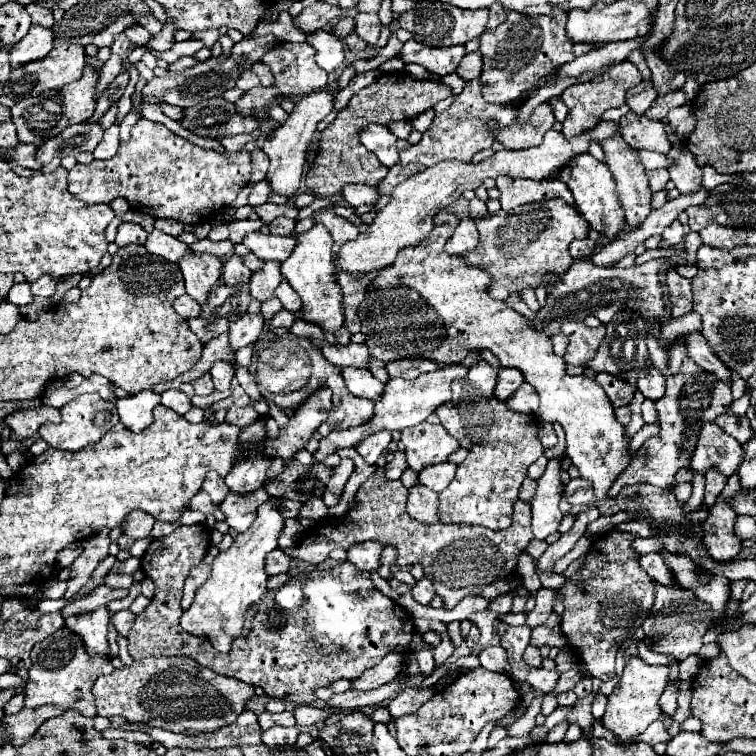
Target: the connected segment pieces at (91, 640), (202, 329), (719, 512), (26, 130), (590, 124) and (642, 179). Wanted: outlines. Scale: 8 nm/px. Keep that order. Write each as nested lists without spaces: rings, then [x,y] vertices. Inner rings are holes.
[[[96,608],[94,612],[86,612],[80,616],[70,616],[66,620],[66,628],[82,636],[86,650],[90,654],[100,654],[110,658],[110,648],[108,648],[108,610],[106,608]]]
[[[226,284],[216,286],[210,290],[206,304],[202,304],[200,316],[186,320],[188,328],[202,344],[206,344],[208,340],[228,332],[228,324],[248,310],[250,298],[248,284],[242,284],[242,288],[230,288]]]
[[[738,474],[730,476],[720,498],[710,508],[708,520],[702,524],[702,544],[706,546],[708,554],[718,562],[734,560],[742,550],[742,540],[734,534],[736,512],[726,504],[726,498],[736,496],[740,490]]]
[[[86,66],[84,76],[80,80],[70,82],[58,90],[46,90],[46,92],[42,92],[42,96],[34,96],[30,100],[16,102],[10,108],[10,112],[12,112],[12,122],[16,126],[16,132],[18,132],[18,140],[24,144],[38,146],[38,144],[46,142],[50,136],[56,136],[66,126],[80,124],[86,118],[90,118],[96,108],[94,96],[96,96],[98,78],[100,78],[100,72],[94,66]]]
[[[622,62],[622,64],[616,64],[612,68],[608,68],[602,76],[590,80],[590,82],[584,82],[584,84],[576,84],[576,86],[570,86],[562,92],[562,102],[570,108],[570,116],[566,118],[566,122],[562,124],[564,130],[562,134],[566,138],[574,138],[590,128],[594,128],[600,120],[600,116],[610,110],[610,108],[618,108],[618,106],[624,106],[626,104],[626,92],[634,86],[642,82],[642,76],[638,72],[638,68],[632,64],[632,62]]]
[[[618,134],[612,136],[612,138],[602,140],[600,146],[602,146],[604,154],[606,154],[606,166],[608,166],[608,170],[612,172],[612,176],[616,180],[616,194],[618,194],[620,204],[624,208],[626,222],[632,228],[636,228],[636,226],[640,226],[646,220],[646,216],[652,210],[652,206],[650,206],[650,202],[652,202],[652,190],[648,186],[648,176],[646,176],[644,166],[642,166],[640,158],[638,158],[638,152],[634,148],[630,148]]]

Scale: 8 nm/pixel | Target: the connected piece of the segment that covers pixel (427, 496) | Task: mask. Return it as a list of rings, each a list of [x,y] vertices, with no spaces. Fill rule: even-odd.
[[[422,484],[408,490],[408,512],[422,524],[438,522],[438,494]]]

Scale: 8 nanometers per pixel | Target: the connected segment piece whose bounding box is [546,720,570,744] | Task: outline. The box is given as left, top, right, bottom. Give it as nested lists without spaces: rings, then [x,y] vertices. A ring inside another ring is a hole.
[[[568,720],[560,722],[558,726],[554,726],[554,728],[548,732],[548,736],[546,736],[546,742],[554,744],[554,742],[558,742],[558,740],[564,740],[564,734],[566,734],[568,726],[570,726],[570,724],[568,724]]]

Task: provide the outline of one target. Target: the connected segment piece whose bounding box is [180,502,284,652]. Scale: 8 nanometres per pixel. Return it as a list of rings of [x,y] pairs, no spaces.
[[[272,502],[262,504],[258,508],[258,518],[254,520],[254,524],[246,532],[238,534],[234,538],[234,544],[226,552],[220,552],[216,556],[212,564],[210,580],[206,580],[202,588],[198,588],[192,608],[184,612],[180,620],[182,630],[190,632],[192,636],[208,638],[218,652],[232,650],[232,644],[242,632],[242,624],[250,606],[256,604],[266,592],[268,576],[266,576],[264,560],[266,554],[278,546],[278,536],[282,528],[284,528],[284,518],[280,516],[278,506]]]

